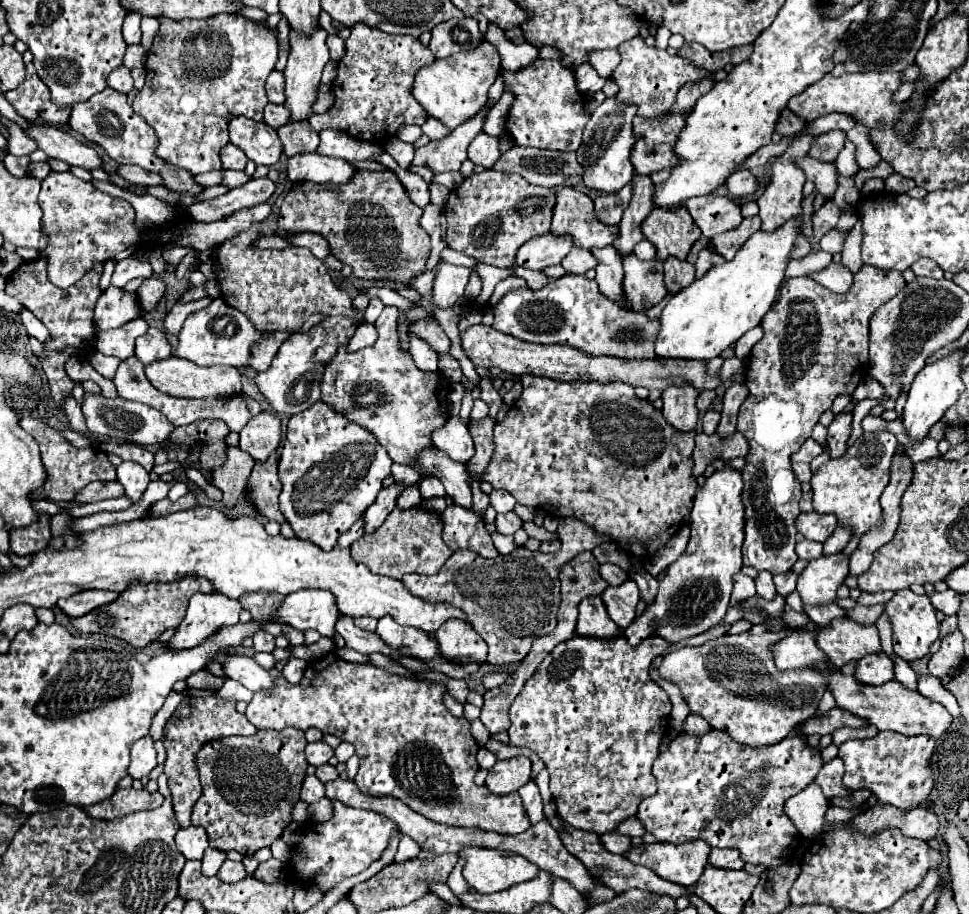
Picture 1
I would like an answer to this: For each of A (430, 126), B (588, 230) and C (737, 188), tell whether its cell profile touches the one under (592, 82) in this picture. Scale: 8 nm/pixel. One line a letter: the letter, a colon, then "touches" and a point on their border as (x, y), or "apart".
A: apart
B: apart
C: apart

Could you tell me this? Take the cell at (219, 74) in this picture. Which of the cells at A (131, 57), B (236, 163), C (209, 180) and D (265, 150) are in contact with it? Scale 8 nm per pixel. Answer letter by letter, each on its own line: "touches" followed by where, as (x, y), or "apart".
A: touches (145, 59)
B: touches (219, 154)
C: touches (206, 172)
D: touches (239, 115)

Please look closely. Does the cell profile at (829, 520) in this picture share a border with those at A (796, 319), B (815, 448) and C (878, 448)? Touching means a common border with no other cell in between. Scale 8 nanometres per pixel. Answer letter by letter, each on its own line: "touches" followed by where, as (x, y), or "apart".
A: touches (794, 522)
B: apart
C: touches (828, 513)

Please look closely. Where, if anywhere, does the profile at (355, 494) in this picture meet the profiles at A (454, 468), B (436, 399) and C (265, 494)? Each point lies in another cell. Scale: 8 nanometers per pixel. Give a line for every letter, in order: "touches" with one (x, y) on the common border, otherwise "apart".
A: apart
B: touches (361, 426)
C: touches (280, 492)

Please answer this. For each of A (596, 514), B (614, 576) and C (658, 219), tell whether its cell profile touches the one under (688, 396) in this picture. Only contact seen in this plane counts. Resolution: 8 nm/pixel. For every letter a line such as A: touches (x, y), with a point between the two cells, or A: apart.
A: touches (673, 425)
B: apart
C: apart

